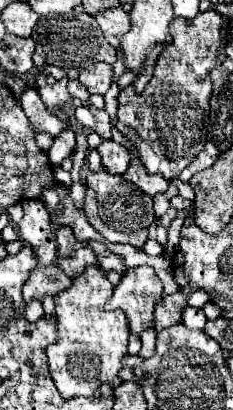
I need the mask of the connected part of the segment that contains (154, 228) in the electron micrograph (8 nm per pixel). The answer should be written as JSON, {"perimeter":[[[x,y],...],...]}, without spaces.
{"perimeter":[[[168,209],[162,217],[158,217],[150,227],[148,227],[148,237],[152,239],[156,239],[158,243],[162,243],[162,245],[166,245],[166,231],[168,231],[168,225],[174,221],[174,217],[176,217],[176,209]]]}

